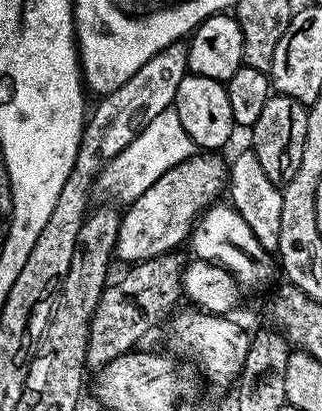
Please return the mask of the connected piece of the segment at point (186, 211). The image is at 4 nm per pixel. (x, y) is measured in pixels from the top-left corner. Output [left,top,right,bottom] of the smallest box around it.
[116,151,228,263]

